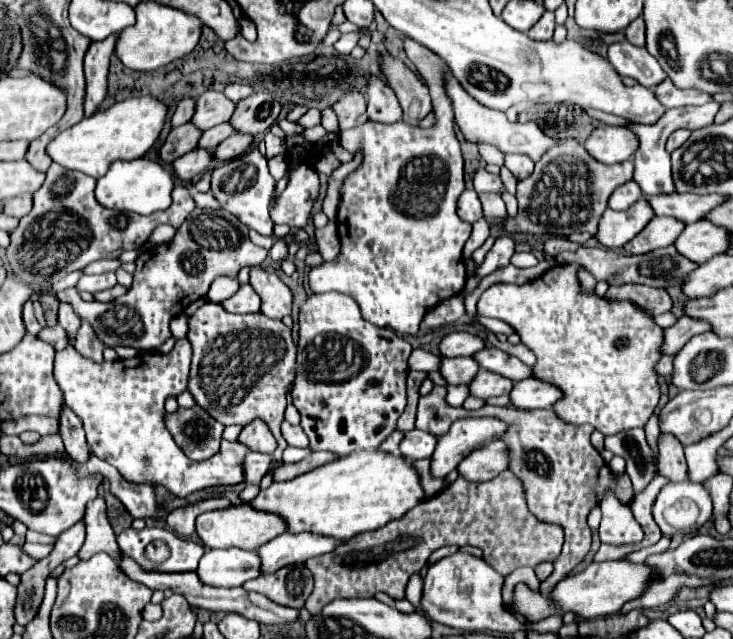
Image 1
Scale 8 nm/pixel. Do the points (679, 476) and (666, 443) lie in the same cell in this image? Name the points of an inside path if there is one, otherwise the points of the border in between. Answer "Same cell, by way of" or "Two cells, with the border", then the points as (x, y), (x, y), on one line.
Same cell, by way of (673, 460)

